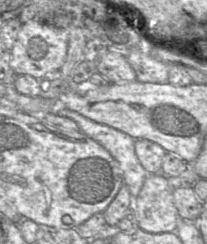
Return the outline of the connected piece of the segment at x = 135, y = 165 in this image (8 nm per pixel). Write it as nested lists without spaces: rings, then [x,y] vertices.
[[[67,108],[59,110],[56,115],[76,122],[81,132],[98,142],[111,154],[122,172],[124,185],[129,188],[131,201],[134,202],[149,175],[135,154],[135,139]]]

